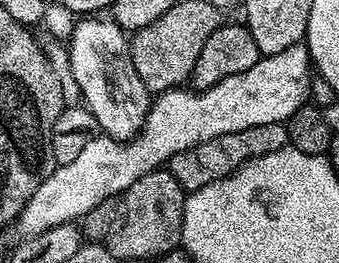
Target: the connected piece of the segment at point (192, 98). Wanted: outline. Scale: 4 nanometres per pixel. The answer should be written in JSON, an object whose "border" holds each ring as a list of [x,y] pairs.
{"border":[[[302,43],[289,46],[289,50],[281,50],[281,54],[264,56],[256,64],[249,66],[249,70],[241,74],[233,74],[212,88],[188,90],[180,86],[172,88],[170,92],[158,93],[154,97],[151,109],[147,112],[143,128],[138,136],[134,136],[131,140],[115,140],[111,136],[101,134],[93,138],[89,146],[81,149],[81,155],[78,158],[73,158],[73,162],[68,164],[58,165],[55,171],[49,174],[49,178],[45,178],[45,182],[37,186],[33,198],[25,202],[19,215],[17,229],[19,228],[20,233],[18,235],[23,238],[40,236],[45,230],[53,230],[53,226],[78,221],[86,212],[93,210],[97,202],[118,197],[126,192],[129,186],[133,186],[137,178],[164,167],[177,154],[195,148],[199,144],[234,132],[245,134],[253,126],[283,124],[298,108],[308,103],[312,75],[311,56],[307,52],[306,43]]]}

